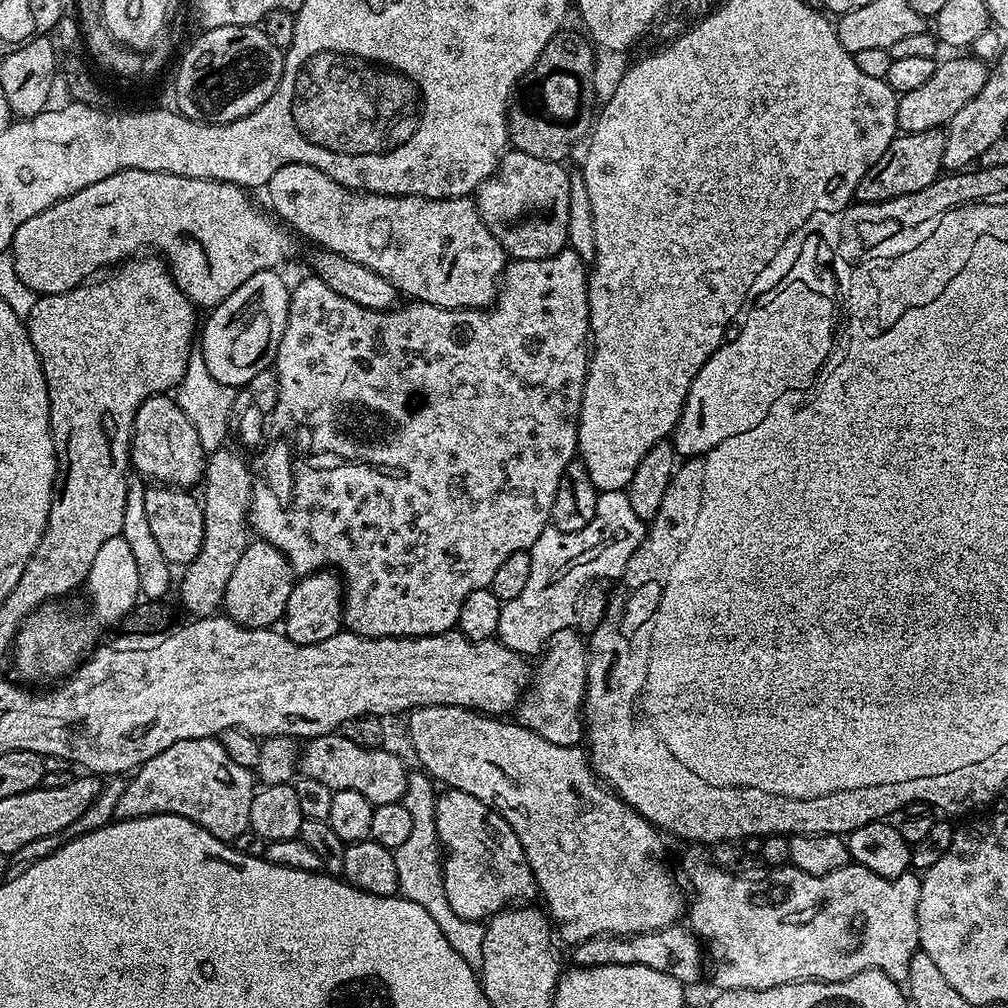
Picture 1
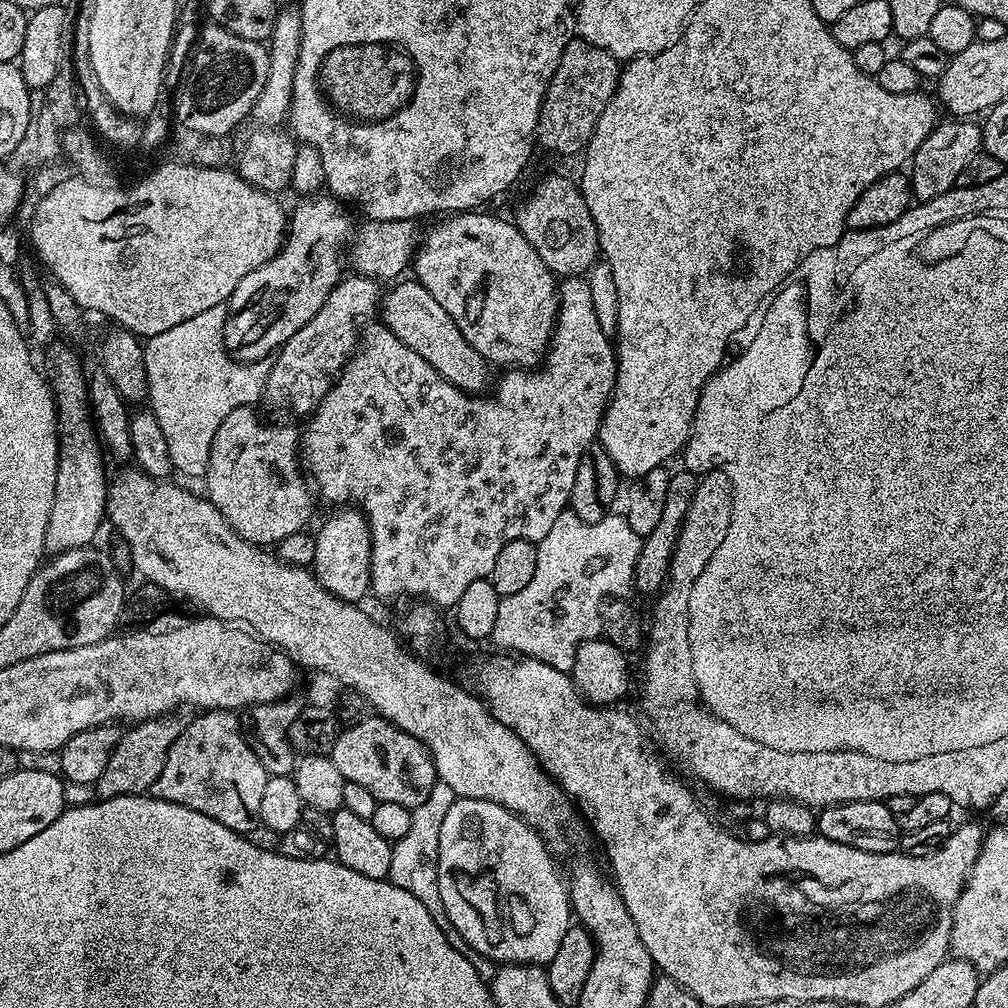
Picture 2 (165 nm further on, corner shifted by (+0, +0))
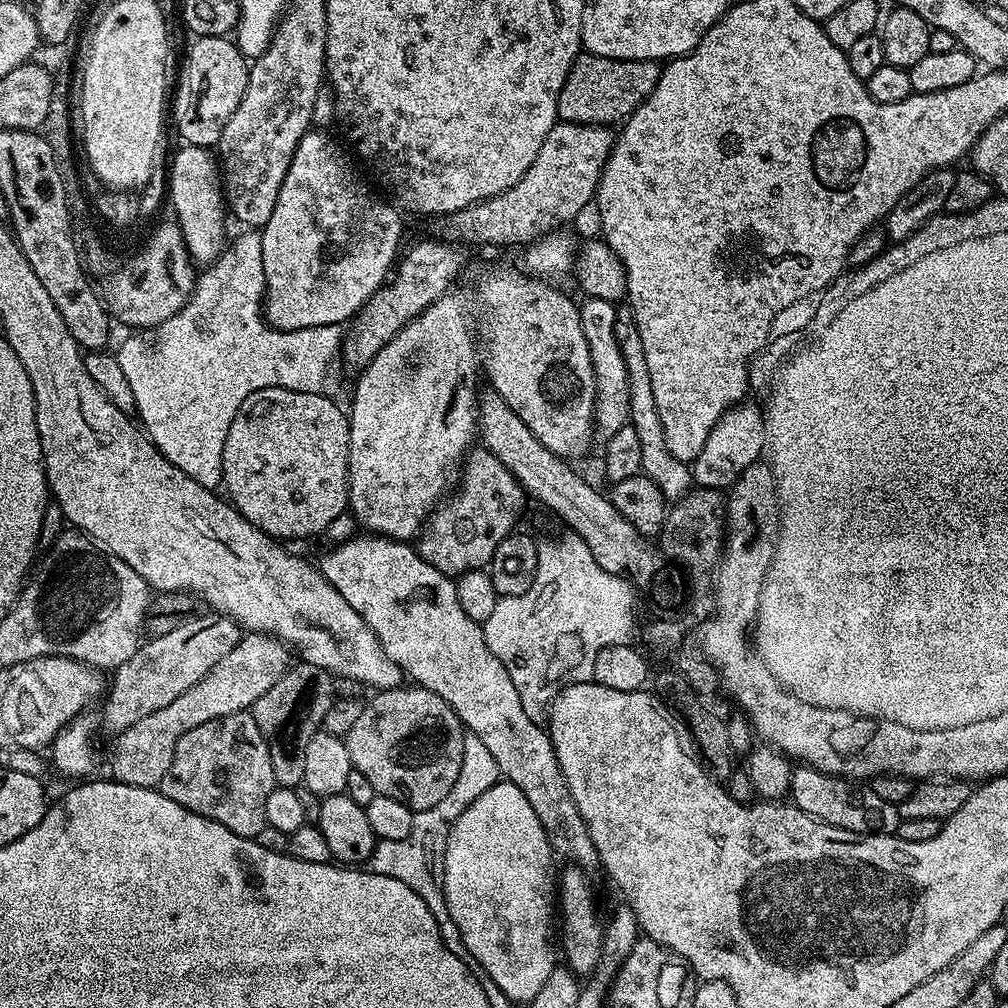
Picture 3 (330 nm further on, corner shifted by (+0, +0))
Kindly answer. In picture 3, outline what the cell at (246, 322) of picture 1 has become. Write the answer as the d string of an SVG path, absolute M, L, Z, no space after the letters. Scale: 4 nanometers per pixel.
M309 130L298 142L277 205L260 232L266 274L262 311L274 328L302 330L306 326L343 325L344 320L351 321L389 279L398 260L396 251L404 232L401 209L391 199L375 196L371 186L356 177L351 158L327 135L324 130Z

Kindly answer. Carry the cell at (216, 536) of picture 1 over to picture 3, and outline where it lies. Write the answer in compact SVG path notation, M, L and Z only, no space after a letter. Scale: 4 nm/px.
M263 388L254 390L242 402L234 422L230 422L230 434L226 434L226 446L222 446L222 470L224 471L223 487L228 487L227 499L237 512L242 513L256 528L281 542L300 540L303 536L317 536L325 532L334 522L334 518L345 515L348 508L348 455L350 454L350 430L348 429L349 413L344 412L331 400L331 395L322 392L302 392L298 388Z

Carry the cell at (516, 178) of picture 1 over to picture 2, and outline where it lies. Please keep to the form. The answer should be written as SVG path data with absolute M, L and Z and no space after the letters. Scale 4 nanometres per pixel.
M548 176L524 201L514 215L520 233L538 250L538 258L546 262L557 277L584 276L601 255L600 239L594 218L582 198L579 187L564 176Z

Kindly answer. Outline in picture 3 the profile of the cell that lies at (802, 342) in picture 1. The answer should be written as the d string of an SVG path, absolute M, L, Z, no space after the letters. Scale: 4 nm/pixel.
M741 402L722 414L714 430L710 430L706 446L702 446L698 458L691 461L692 479L699 487L731 489L736 479L758 458L763 442L763 414L755 403L748 403Z

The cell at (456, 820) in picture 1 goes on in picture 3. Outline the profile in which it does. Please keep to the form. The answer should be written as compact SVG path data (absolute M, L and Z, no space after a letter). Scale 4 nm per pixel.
M497 782L490 786L490 790L486 790L486 794L474 798L474 802L470 802L470 806L466 806L466 810L462 810L459 818L452 823L452 829L446 838L444 893L450 918L454 918L454 926L458 926L462 942L466 942L467 955L480 964L482 970L490 974L490 979L498 986L498 990L502 990L502 994L506 994L506 998L510 998L518 1006L527 1005L528 1001L534 998L534 994L542 990L546 978L550 978L550 974L558 967L558 948L557 945L556 948L552 945L552 912L554 916L554 909L558 904L558 876L555 871L552 873L552 860L554 861L554 853L546 838L546 830L542 830L542 822L538 822L538 814L534 814L534 806L526 802L526 794L522 794L518 786L507 782Z

